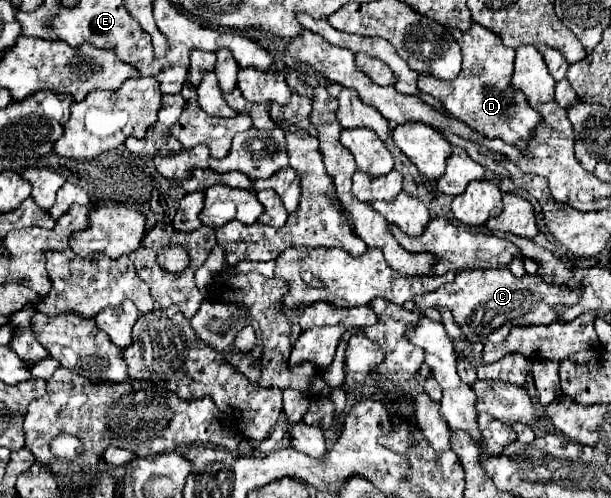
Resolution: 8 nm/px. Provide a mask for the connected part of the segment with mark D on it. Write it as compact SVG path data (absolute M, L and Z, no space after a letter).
M472 22L470 30L450 30L452 38L462 50L462 70L454 80L438 80L432 74L418 74L418 90L422 94L434 96L448 114L462 120L470 128L478 130L486 138L500 138L518 148L526 148L526 140L534 124L538 124L538 114L526 104L522 92L510 88L510 78L514 72L514 48L502 44L496 32Z

